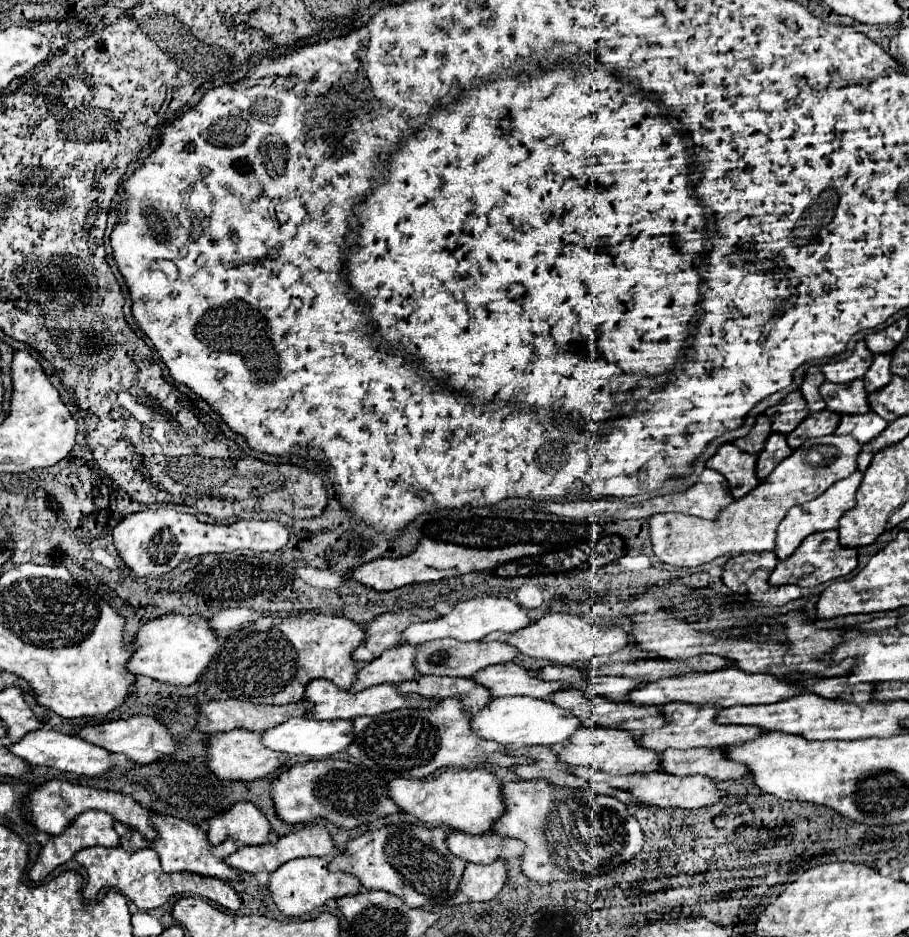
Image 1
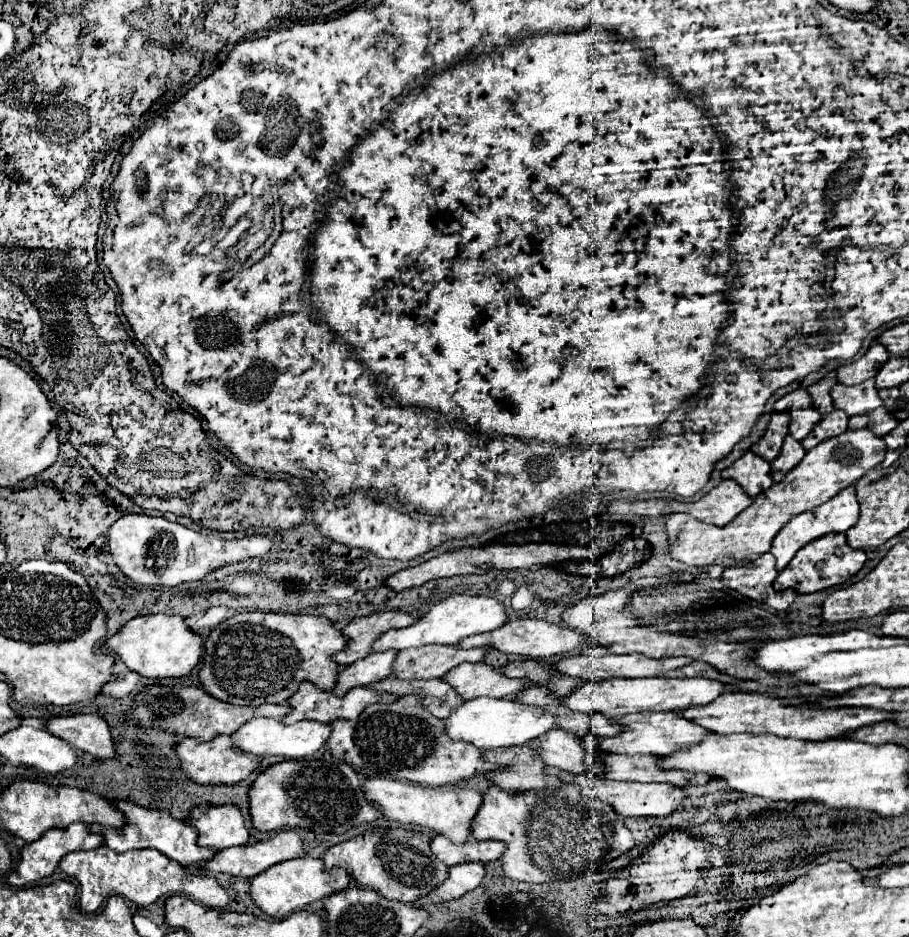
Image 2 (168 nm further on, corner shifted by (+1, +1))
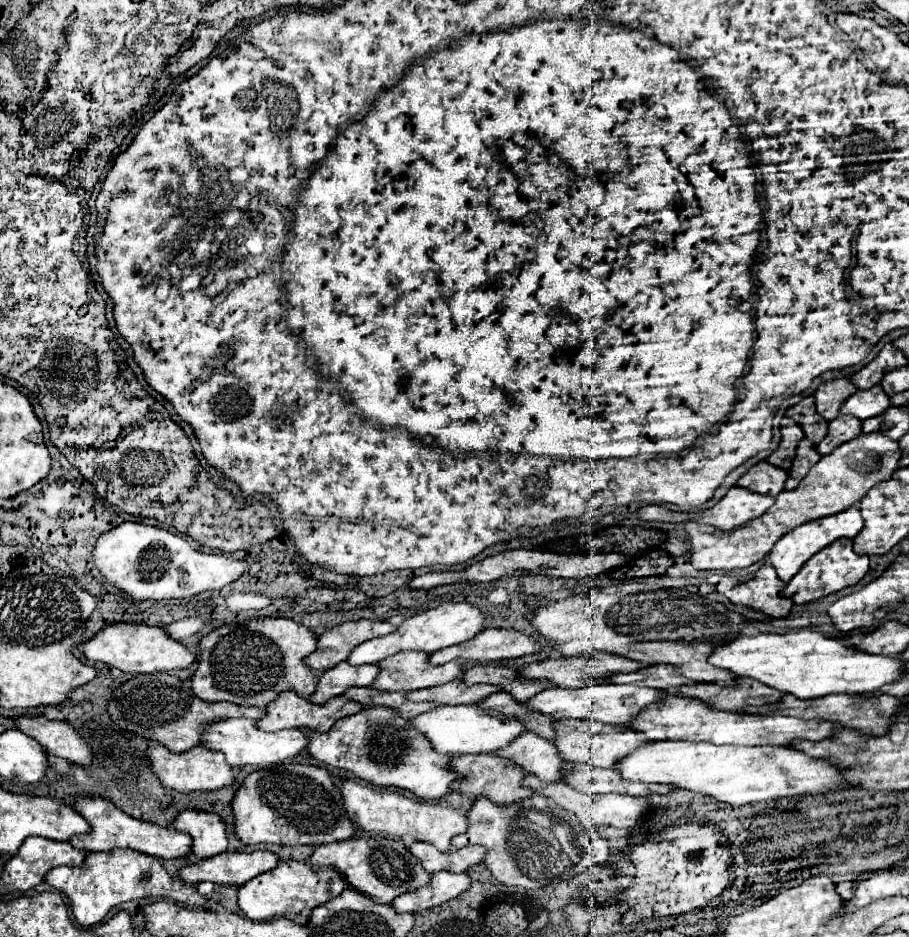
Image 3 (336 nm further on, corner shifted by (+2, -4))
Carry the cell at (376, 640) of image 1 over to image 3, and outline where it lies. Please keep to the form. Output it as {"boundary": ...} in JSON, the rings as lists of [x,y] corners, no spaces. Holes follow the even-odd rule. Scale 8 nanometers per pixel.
{"boundary":[[[356,620],[334,626],[320,636],[320,650],[308,656],[308,666],[314,666],[314,670],[330,670],[348,660],[358,644],[378,636],[386,636],[394,630],[394,624],[376,620]]]}

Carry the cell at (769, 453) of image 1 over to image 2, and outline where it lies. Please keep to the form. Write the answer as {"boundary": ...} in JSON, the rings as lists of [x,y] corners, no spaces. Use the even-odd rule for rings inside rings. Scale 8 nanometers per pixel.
{"boundary":[[[791,435],[785,437],[781,455],[771,463],[773,465],[773,479],[781,481],[785,477],[785,473],[789,473],[789,469],[793,469],[803,457],[805,457],[805,449],[799,441],[795,441]]]}

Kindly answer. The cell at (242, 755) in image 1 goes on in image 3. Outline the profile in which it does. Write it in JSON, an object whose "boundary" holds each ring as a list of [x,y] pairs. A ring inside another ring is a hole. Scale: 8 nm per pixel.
{"boundary":[[[152,744],[152,750],[148,750],[148,758],[152,758],[152,770],[156,770],[160,774],[160,780],[164,782],[164,786],[172,788],[172,790],[180,790],[180,792],[192,792],[192,790],[220,790],[224,786],[230,786],[240,768],[232,768],[228,766],[224,754],[216,752],[216,750],[208,750],[206,746],[196,746],[188,752],[172,752],[166,746],[160,744]]]}

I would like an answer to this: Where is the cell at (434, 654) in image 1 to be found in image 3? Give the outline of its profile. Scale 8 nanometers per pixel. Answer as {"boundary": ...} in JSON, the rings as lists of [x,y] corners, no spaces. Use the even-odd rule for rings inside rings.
{"boundary":[[[402,652],[392,658],[384,658],[378,666],[380,678],[376,678],[376,684],[372,684],[372,688],[386,692],[412,692],[420,688],[432,688],[462,674],[460,660],[436,666],[430,664],[430,654],[424,652]]]}

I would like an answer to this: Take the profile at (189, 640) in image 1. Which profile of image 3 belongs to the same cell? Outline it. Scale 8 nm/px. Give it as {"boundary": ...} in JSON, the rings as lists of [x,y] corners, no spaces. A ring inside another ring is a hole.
{"boundary":[[[112,624],[98,632],[92,640],[80,646],[84,656],[88,660],[104,662],[112,668],[118,668],[122,672],[128,672],[132,676],[136,674],[156,674],[156,672],[168,672],[168,670],[180,670],[188,668],[196,654],[190,652],[184,644],[176,642],[164,626],[148,626],[148,624]]]}

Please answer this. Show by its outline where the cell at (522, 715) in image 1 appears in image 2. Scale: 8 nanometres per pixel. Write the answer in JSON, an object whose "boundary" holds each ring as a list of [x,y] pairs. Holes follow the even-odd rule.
{"boundary":[[[489,697],[463,701],[443,721],[445,721],[445,729],[447,729],[449,737],[453,737],[453,741],[471,743],[481,751],[497,749],[497,747],[511,747],[511,745],[525,745],[527,741],[531,741],[555,727],[555,717],[541,707],[523,705],[513,699],[489,699]]]}

